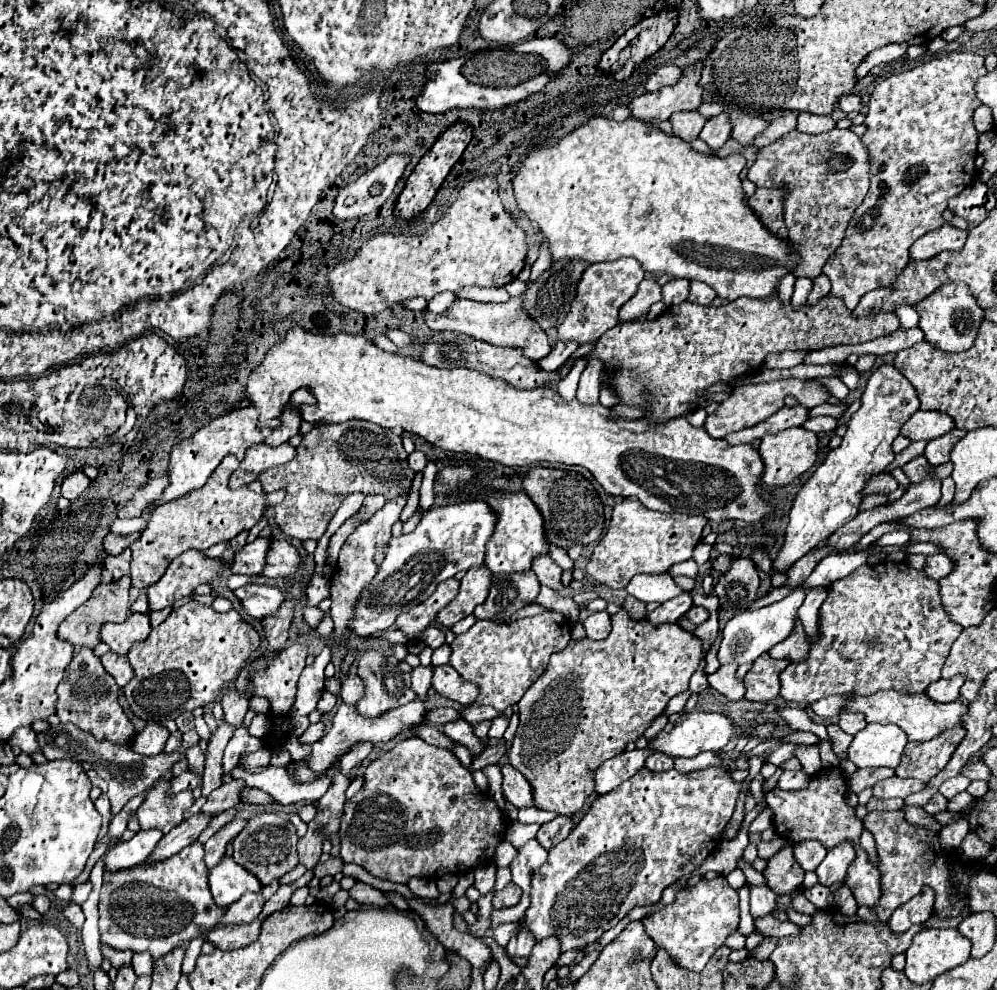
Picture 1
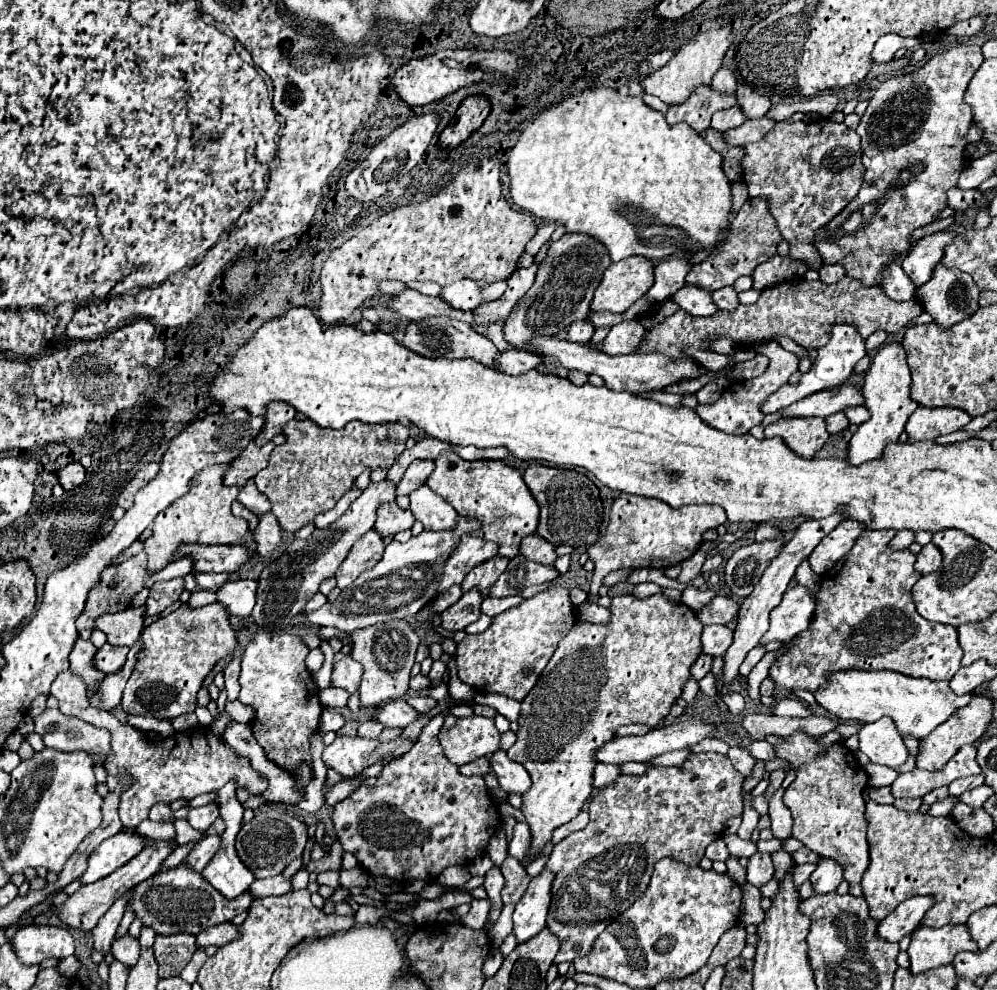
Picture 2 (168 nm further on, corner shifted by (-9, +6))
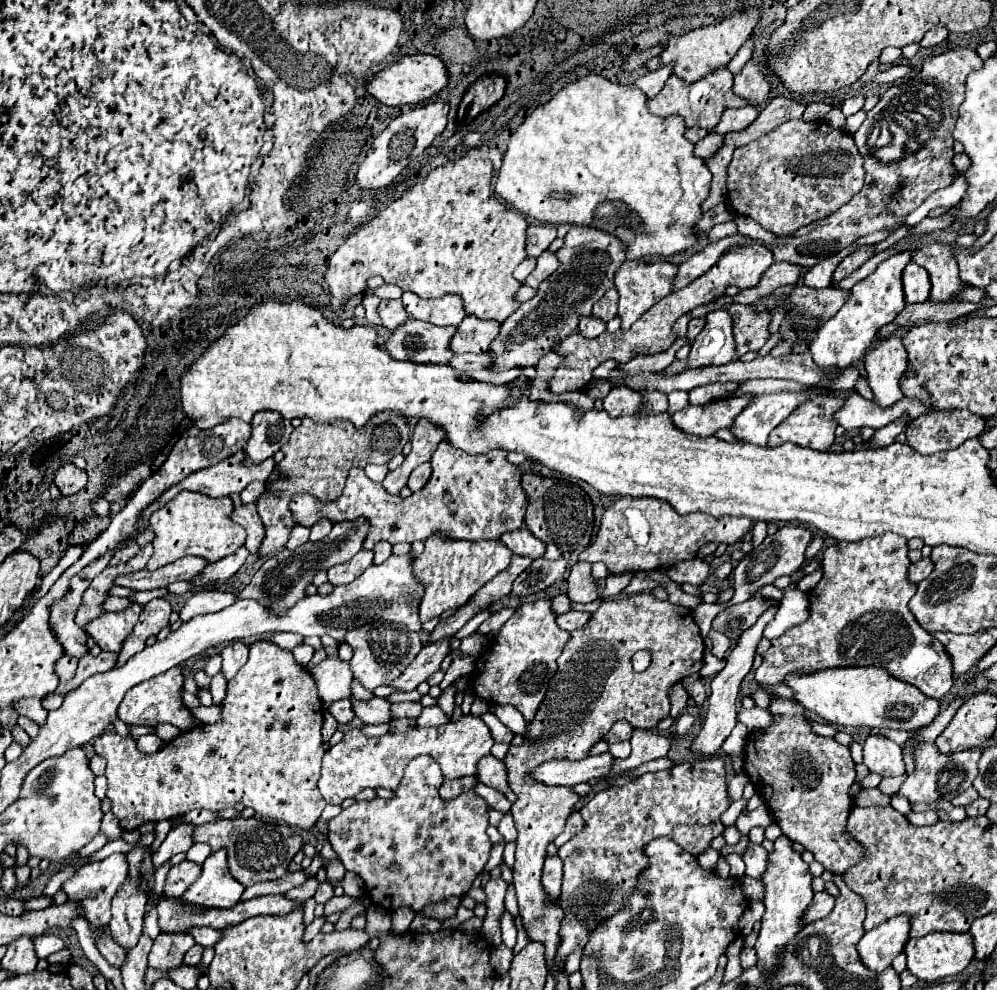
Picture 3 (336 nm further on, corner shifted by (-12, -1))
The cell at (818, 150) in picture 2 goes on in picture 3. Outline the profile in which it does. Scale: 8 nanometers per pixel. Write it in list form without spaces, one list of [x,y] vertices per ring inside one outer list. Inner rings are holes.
[[[788,120],[764,138],[734,150],[728,166],[728,202],[738,214],[754,218],[768,232],[774,232],[776,236],[790,236],[798,228],[822,220],[850,202],[864,184],[862,164],[862,154],[858,152],[852,134],[836,130],[824,120]]]

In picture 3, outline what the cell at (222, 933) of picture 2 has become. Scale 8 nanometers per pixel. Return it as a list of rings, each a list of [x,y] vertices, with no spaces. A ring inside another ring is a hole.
[[[194,944],[194,946],[192,946],[188,952],[186,952],[186,956],[184,956],[184,964],[198,966],[198,964],[200,964],[200,960],[202,960],[202,952],[204,952],[204,946]]]

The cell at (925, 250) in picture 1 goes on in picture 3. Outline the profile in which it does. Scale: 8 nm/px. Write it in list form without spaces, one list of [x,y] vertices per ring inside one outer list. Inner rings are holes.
[[[910,262],[902,272],[902,284],[904,284],[904,296],[908,304],[928,300],[930,276],[922,266]]]

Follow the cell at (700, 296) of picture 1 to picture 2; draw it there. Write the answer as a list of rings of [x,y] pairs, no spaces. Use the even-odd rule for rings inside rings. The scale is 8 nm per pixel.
[[[723,287],[715,293],[711,293],[711,297],[713,297],[713,303],[725,311],[735,311],[735,307],[739,305],[739,299],[737,299],[737,293],[733,287]]]

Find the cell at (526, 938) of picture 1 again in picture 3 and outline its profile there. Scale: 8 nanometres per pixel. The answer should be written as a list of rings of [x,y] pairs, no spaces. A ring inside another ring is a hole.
[[[558,856],[546,858],[542,872],[542,886],[550,902],[556,902],[562,888],[562,860]]]

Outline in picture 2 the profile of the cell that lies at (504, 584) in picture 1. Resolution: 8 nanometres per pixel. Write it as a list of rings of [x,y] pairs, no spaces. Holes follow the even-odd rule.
[[[519,555],[509,561],[509,565],[501,573],[499,581],[491,587],[491,597],[519,595],[525,587],[553,581],[557,575],[559,575],[559,571],[555,567],[535,563],[535,561]]]

